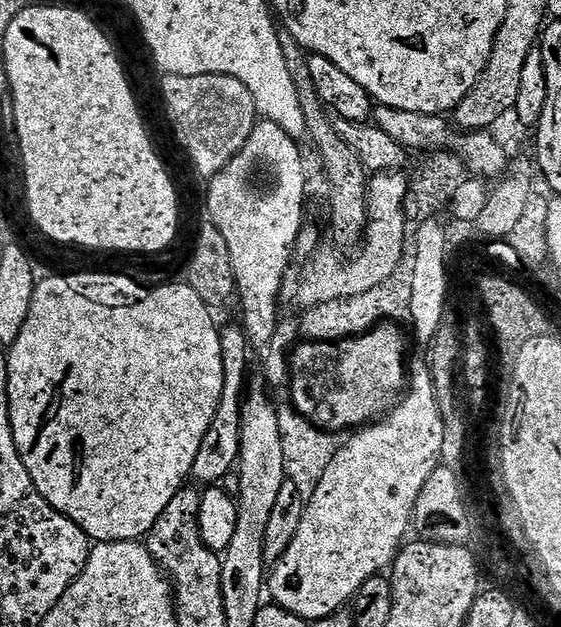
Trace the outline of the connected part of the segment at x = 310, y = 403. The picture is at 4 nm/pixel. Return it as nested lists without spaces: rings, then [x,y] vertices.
[[[380,323],[366,330],[365,333],[360,333],[356,337],[343,338],[341,341],[315,341],[305,339],[294,345],[291,352],[288,354],[290,391],[292,393],[291,402],[293,408],[317,429],[324,430],[326,433],[332,433],[334,435],[341,435],[344,429],[356,431],[388,413],[389,410],[393,408],[398,398],[402,396],[403,388],[401,389],[401,387],[404,383],[406,386],[407,383],[407,377],[405,381],[405,333],[400,327],[402,326],[397,323]]]

